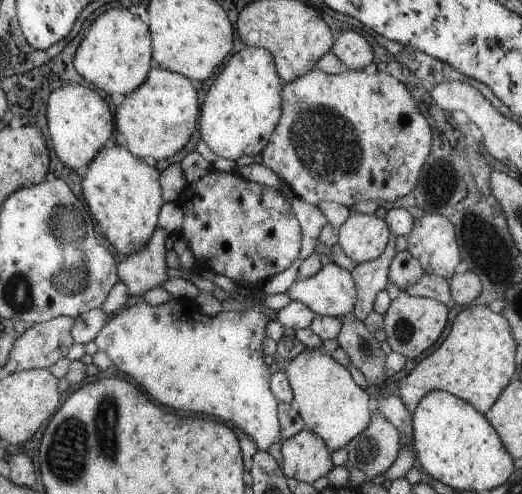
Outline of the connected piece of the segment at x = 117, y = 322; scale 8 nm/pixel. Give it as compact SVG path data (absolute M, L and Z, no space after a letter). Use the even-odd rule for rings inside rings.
M172 298L172 300L158 307L152 307L141 299L136 305L128 309L123 308L123 310L120 310L115 316L111 317L110 322L101 329L101 332L99 332L93 341L98 346L98 350L103 350L103 352L109 355L112 364L117 366L117 370L121 372L122 376L131 378L133 382L139 384L141 388L144 388L148 394L151 392L149 396L151 396L153 400L158 401L159 404L167 405L167 408L174 408L176 411L192 412L193 415L212 416L213 419L227 421L229 424L239 428L242 433L250 436L259 451L267 452L275 442L281 442L282 432L279 425L279 416L277 415L278 399L270 388L269 376L271 376L272 373L269 372L269 368L265 366L265 362L263 362L263 352L261 352L261 342L263 342L263 338L265 338L265 326L267 326L267 316L259 310L259 305L243 313L221 311L217 316L210 317L201 312L194 299Z

